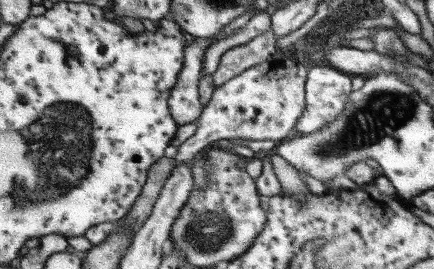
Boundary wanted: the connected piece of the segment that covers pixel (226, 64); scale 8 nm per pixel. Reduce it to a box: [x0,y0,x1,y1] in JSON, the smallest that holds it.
[213,27,278,87]

